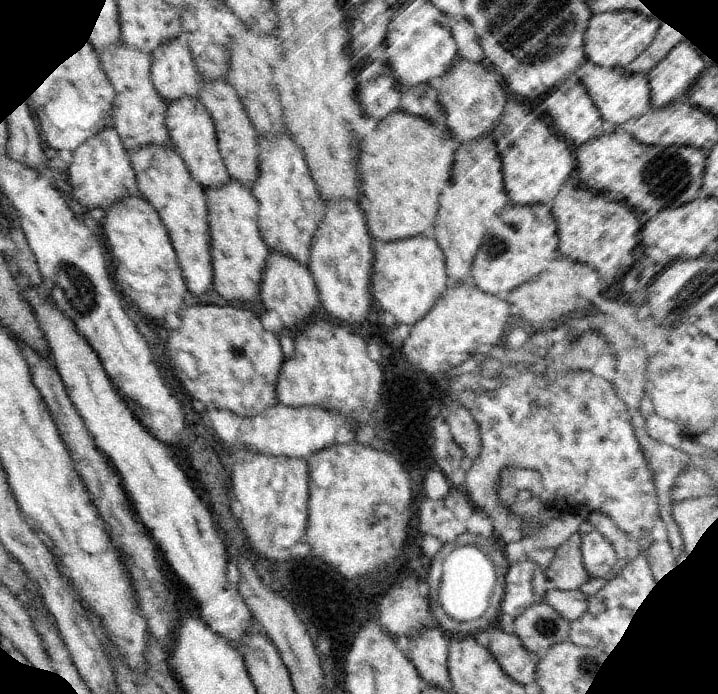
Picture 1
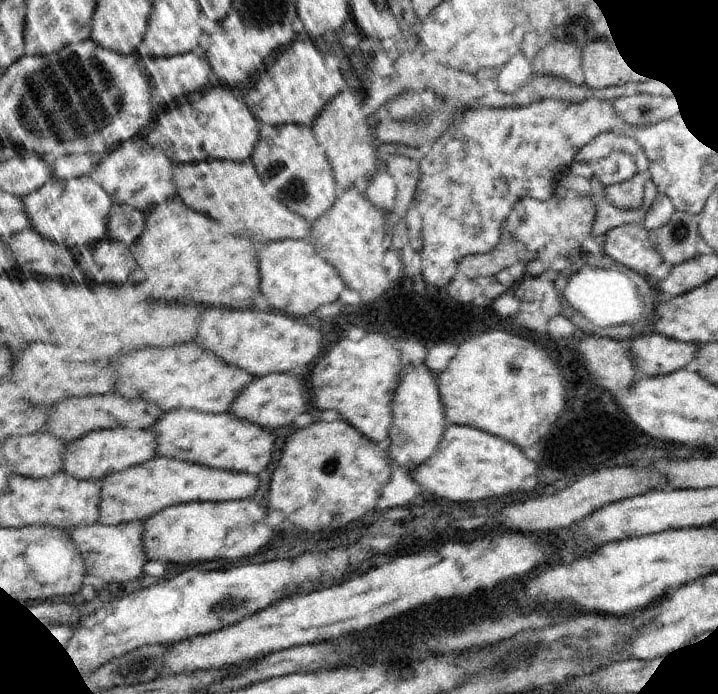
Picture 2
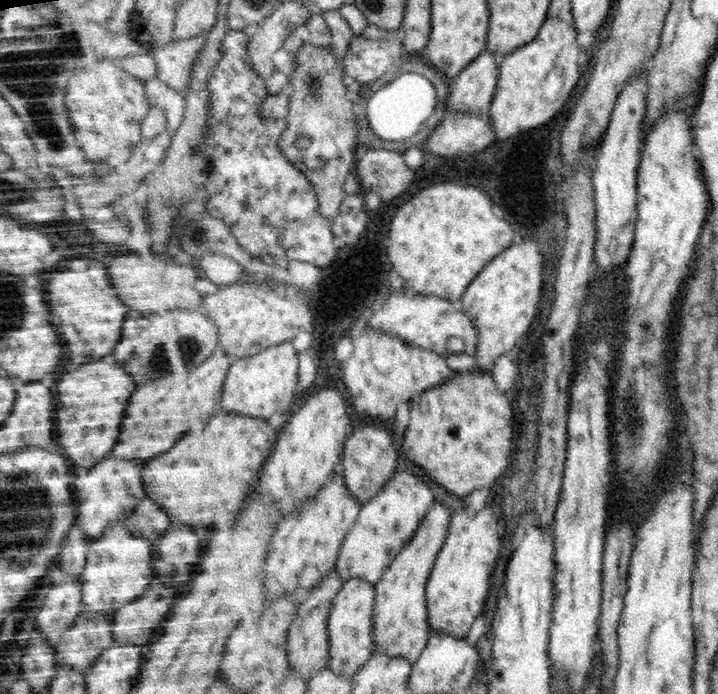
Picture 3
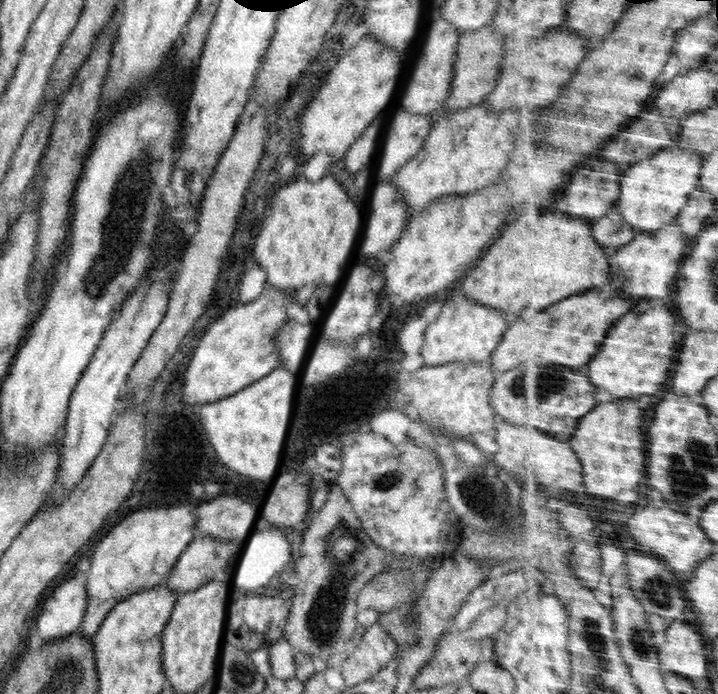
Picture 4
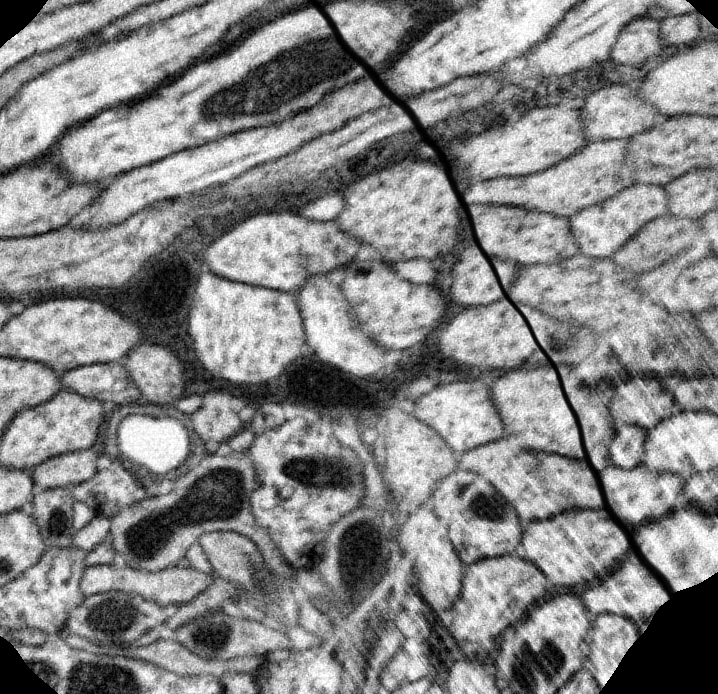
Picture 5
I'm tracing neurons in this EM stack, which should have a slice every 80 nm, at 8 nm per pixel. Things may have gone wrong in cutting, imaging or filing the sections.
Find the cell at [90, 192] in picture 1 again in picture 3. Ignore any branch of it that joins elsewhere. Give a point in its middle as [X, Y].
[445, 664]

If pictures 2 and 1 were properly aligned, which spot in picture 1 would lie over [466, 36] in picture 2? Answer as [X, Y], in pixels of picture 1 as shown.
[687, 373]

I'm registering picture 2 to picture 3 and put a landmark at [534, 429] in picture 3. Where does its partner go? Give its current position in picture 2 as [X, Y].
[352, 540]

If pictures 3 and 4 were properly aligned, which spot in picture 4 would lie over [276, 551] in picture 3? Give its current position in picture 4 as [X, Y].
[483, 170]

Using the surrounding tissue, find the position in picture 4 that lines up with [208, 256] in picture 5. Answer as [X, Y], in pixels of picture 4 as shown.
[200, 392]

